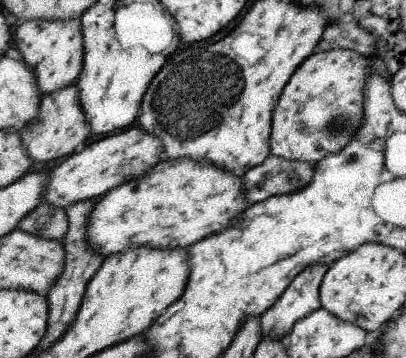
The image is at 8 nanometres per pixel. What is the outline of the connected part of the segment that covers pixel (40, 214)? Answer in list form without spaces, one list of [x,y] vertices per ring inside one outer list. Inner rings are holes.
[[[41,203],[33,213],[29,213],[19,227],[25,233],[31,233],[35,237],[43,237],[43,239],[51,239],[51,241],[61,241],[69,229],[69,221],[67,221],[67,213],[61,207],[53,207],[53,205],[45,205]]]

